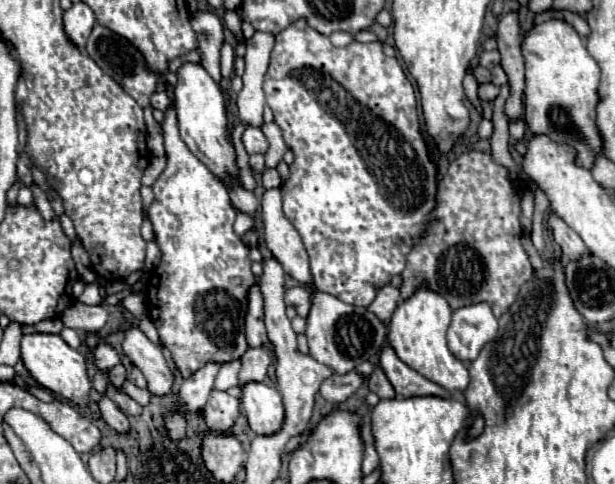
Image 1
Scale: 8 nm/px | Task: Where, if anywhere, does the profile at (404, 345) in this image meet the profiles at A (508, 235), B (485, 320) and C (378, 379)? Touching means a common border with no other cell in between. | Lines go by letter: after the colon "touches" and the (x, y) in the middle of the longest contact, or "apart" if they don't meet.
A: touches (433, 292)
B: touches (447, 343)
C: apart

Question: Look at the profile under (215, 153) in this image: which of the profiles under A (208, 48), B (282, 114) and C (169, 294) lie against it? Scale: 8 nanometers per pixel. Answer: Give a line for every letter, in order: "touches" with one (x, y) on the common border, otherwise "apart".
A: touches (209, 74)
B: apart
C: touches (189, 148)

